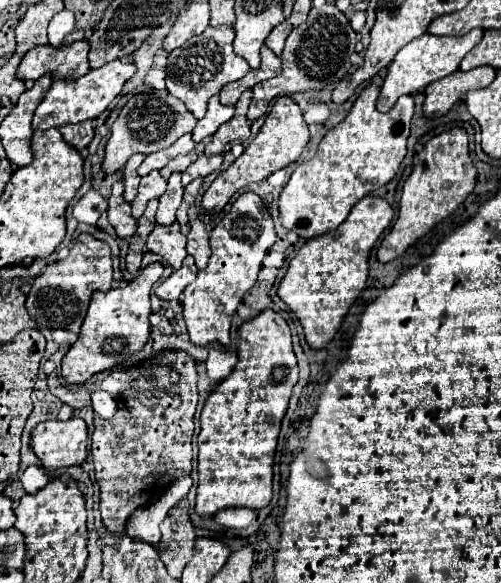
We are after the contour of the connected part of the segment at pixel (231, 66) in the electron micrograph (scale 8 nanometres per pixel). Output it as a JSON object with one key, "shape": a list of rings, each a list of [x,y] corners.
{"shape":[[[209,26],[203,34],[189,38],[185,46],[175,48],[167,56],[167,92],[183,100],[195,118],[205,116],[207,100],[213,94],[219,94],[227,82],[239,80],[249,72],[249,64],[233,52],[233,36],[235,32],[231,26]]]}

